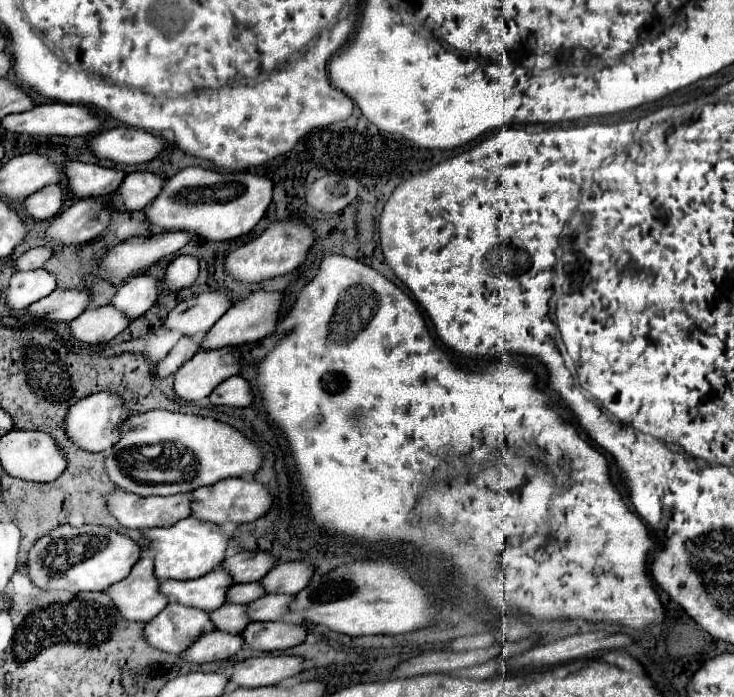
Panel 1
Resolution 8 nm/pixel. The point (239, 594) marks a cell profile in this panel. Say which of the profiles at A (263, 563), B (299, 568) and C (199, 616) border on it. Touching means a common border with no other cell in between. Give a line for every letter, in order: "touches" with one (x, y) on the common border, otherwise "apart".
A: touches (247, 582)
B: touches (263, 586)
C: apart

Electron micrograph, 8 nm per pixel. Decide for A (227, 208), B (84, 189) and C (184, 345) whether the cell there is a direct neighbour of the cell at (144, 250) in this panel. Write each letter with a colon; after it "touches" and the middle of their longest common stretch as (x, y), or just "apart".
A: touches (178, 230)
B: apart
C: apart

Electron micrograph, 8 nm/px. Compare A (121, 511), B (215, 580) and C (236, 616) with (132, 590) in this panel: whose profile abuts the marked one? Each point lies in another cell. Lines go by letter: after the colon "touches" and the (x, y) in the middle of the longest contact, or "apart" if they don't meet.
A: apart
B: touches (163, 592)
C: apart

